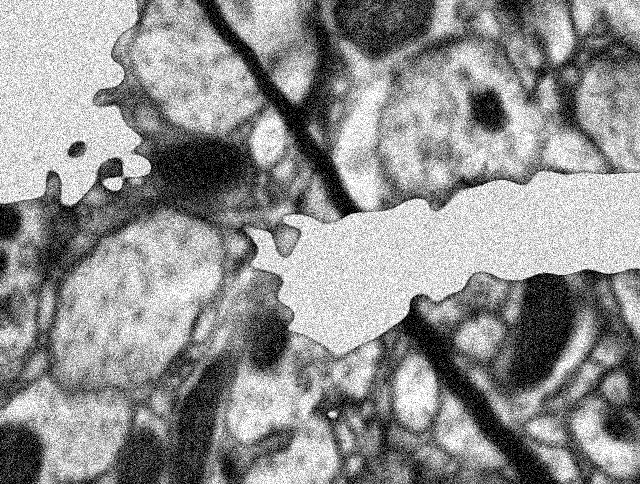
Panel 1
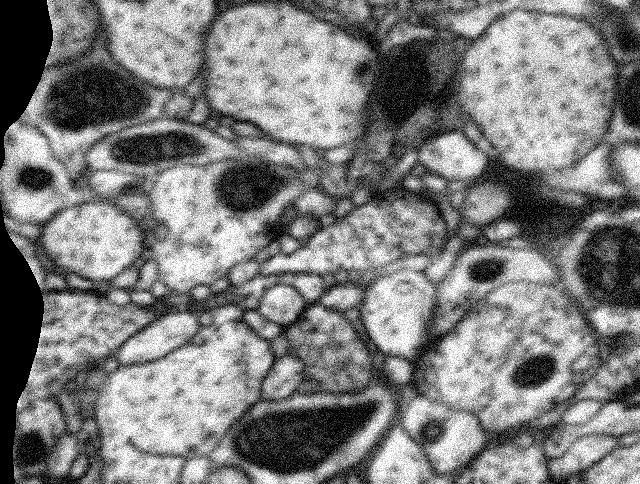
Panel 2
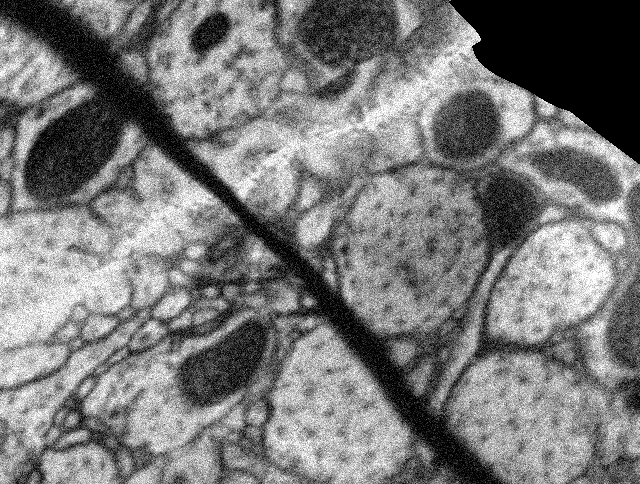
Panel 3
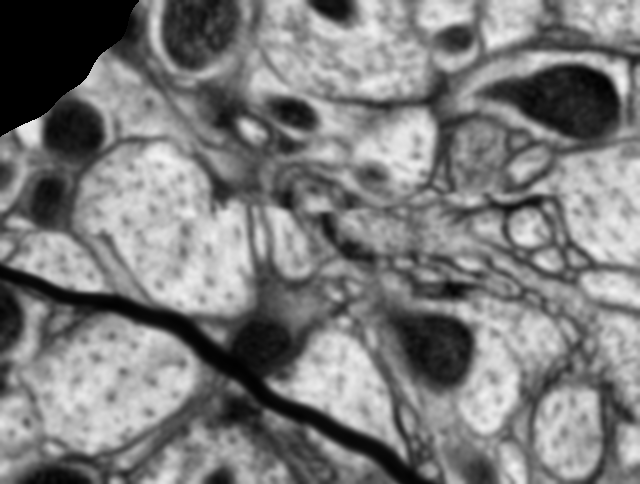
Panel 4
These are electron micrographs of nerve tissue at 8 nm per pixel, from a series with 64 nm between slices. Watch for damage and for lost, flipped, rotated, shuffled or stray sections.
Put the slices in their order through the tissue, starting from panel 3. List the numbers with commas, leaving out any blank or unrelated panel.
3, 4, 2, 1

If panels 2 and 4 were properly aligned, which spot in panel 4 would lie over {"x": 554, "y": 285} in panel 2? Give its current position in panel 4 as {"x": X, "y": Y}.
{"x": 261, "y": 54}

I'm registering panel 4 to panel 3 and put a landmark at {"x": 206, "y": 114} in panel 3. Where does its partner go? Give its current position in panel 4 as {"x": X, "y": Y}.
{"x": 362, "y": 81}

